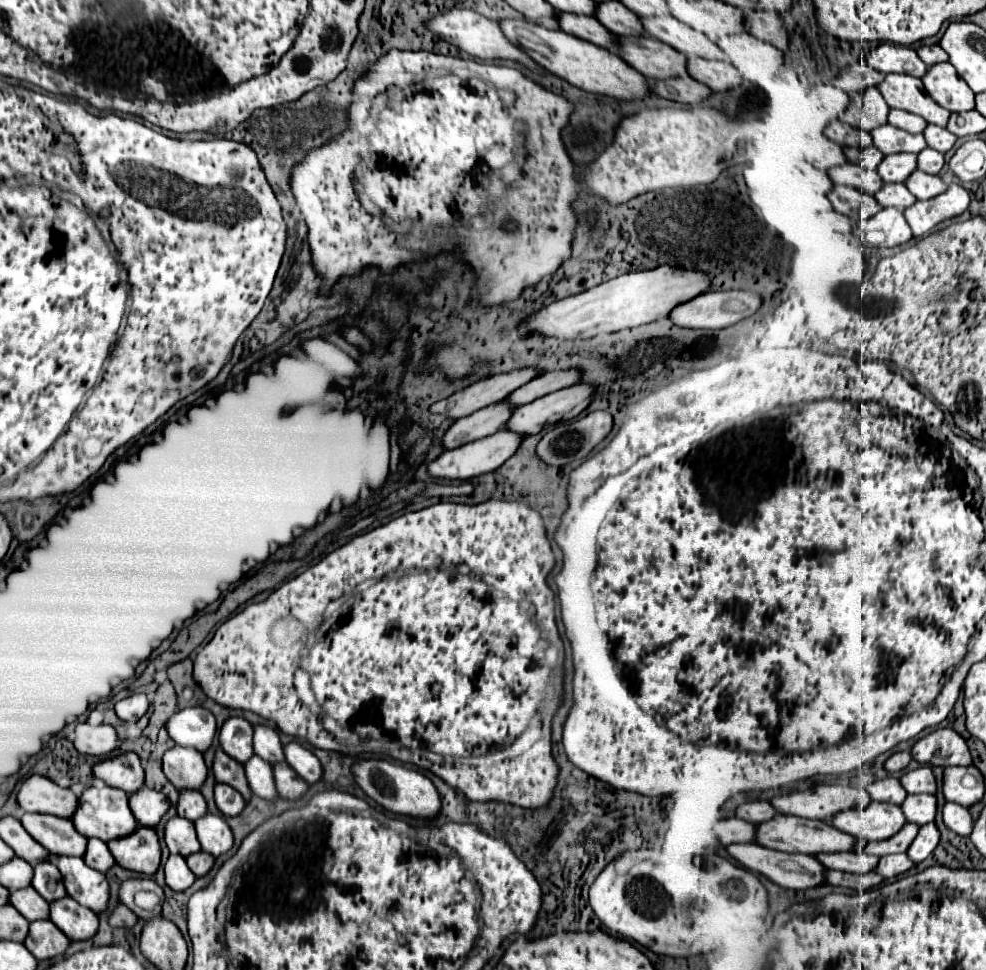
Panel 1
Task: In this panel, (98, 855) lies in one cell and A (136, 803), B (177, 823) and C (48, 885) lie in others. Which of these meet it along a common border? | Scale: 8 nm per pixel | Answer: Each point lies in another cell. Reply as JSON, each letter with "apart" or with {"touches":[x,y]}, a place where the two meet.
{"A":"apart","B":"apart","C":"apart"}

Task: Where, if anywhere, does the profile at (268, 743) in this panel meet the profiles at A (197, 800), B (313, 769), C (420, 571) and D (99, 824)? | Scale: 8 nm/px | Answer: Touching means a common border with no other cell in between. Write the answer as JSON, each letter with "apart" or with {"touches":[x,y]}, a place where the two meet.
{"A":"apart","B":{"touches":[283,753]},"C":{"touches":[273,725]},"D":"apart"}

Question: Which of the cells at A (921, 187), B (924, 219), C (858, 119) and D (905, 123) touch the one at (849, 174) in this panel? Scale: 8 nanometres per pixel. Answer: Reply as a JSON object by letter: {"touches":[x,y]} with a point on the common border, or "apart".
{"A":"apart","B":"apart","C":"apart","D":"apart"}

